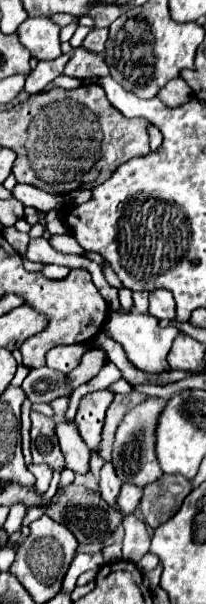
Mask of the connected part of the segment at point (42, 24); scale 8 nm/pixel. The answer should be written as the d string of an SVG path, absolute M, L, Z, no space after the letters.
M47 16L27 18L17 34L21 44L31 52L37 60L53 60L61 54L61 42L59 42L59 26L51 22Z

